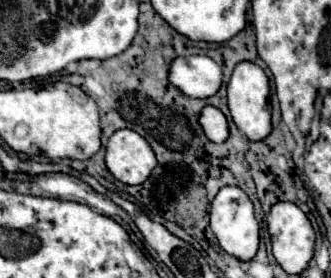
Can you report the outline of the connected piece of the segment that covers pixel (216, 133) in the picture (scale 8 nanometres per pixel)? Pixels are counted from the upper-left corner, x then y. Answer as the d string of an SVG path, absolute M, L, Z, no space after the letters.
M205 106L201 110L201 118L199 118L203 130L205 130L205 136L211 140L211 142L225 142L227 140L227 134L229 134L229 128L227 128L227 118L223 116L223 112L215 106Z

